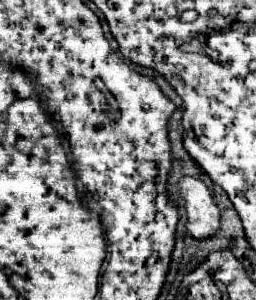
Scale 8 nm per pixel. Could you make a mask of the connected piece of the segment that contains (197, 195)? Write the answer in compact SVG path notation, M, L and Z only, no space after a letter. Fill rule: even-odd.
M183 176L177 182L179 196L185 202L187 230L193 238L213 236L219 228L219 208L215 206L207 186L193 176Z

